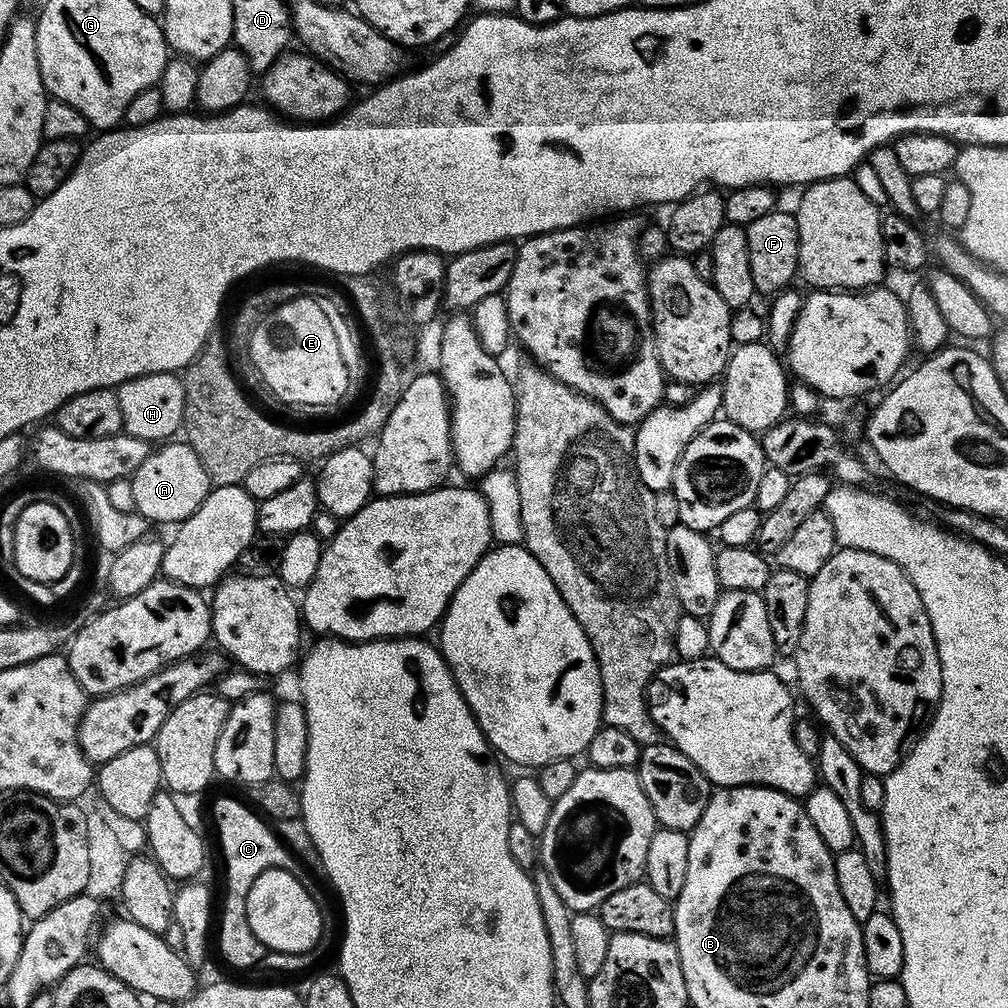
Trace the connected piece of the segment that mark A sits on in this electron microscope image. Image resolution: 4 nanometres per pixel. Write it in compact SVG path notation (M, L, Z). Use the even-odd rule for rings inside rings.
M164 442L153 447L146 462L142 462L130 478L134 486L136 511L153 525L179 525L180 521L190 518L198 506L202 506L213 487L212 479L206 474L206 466L202 466L196 451L186 442L176 443Z

